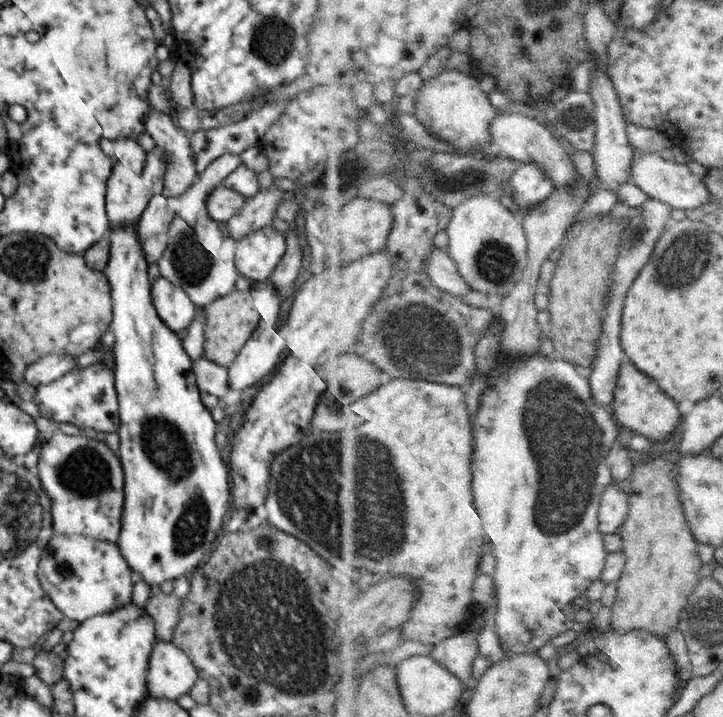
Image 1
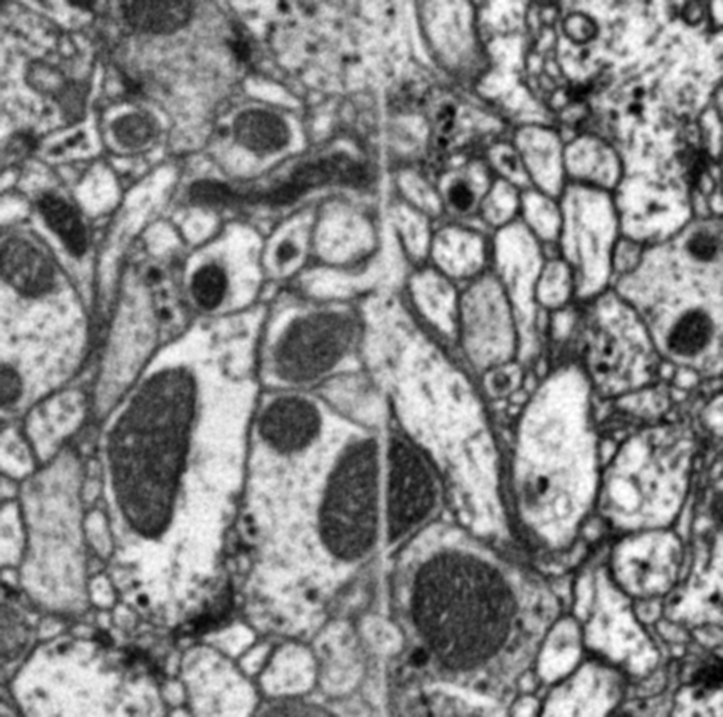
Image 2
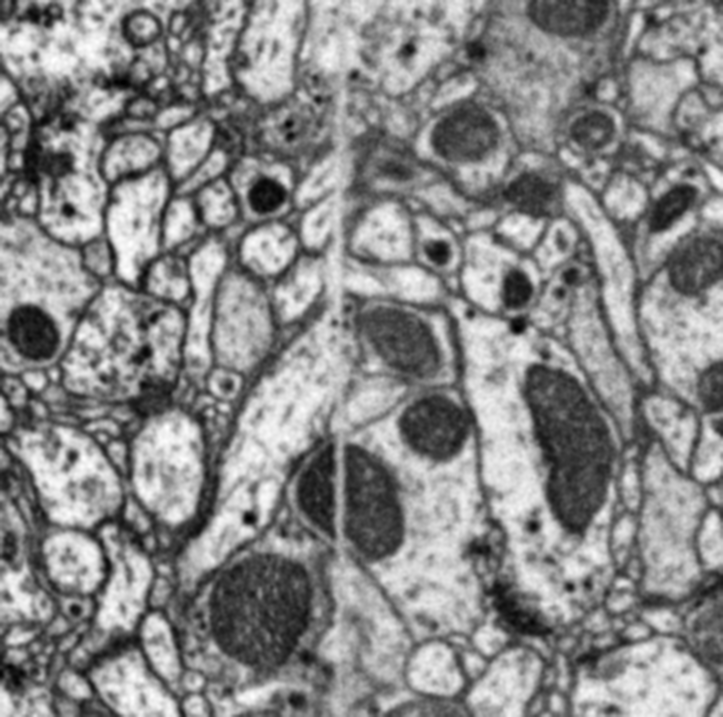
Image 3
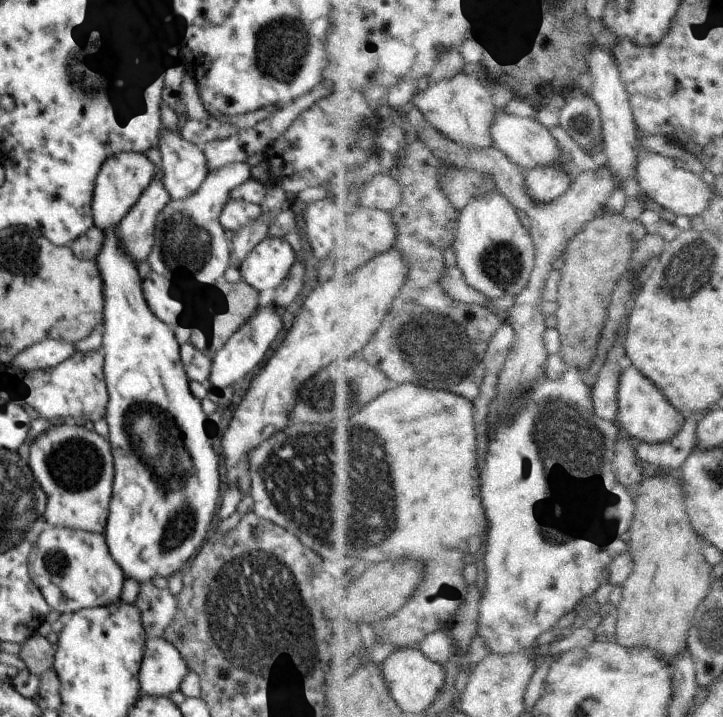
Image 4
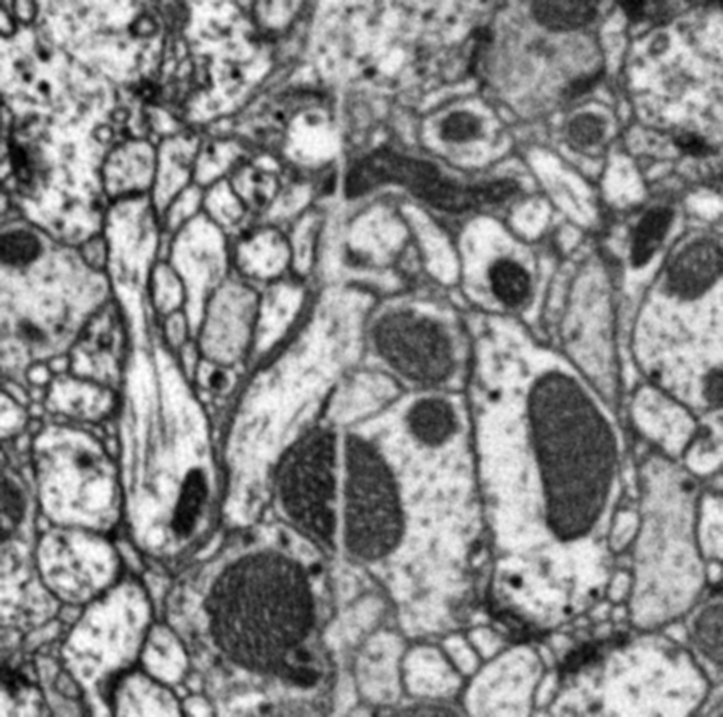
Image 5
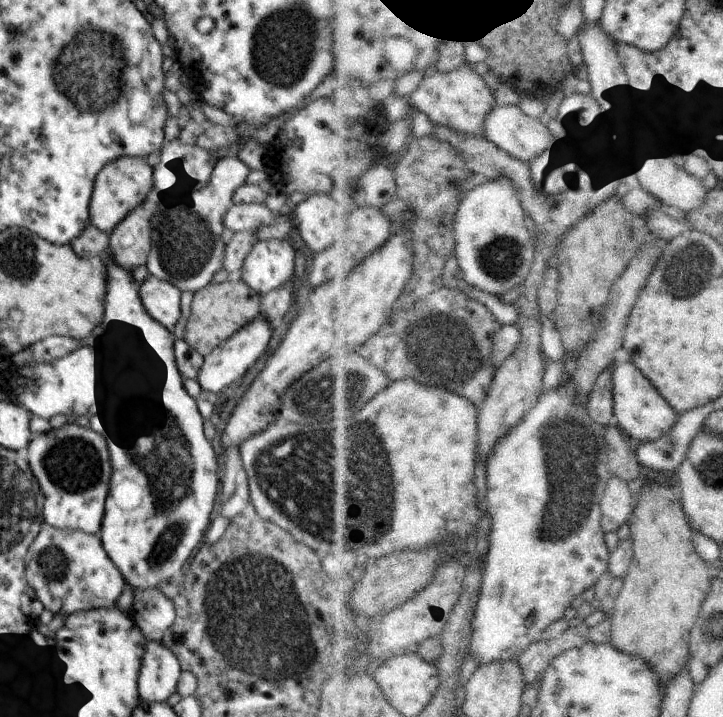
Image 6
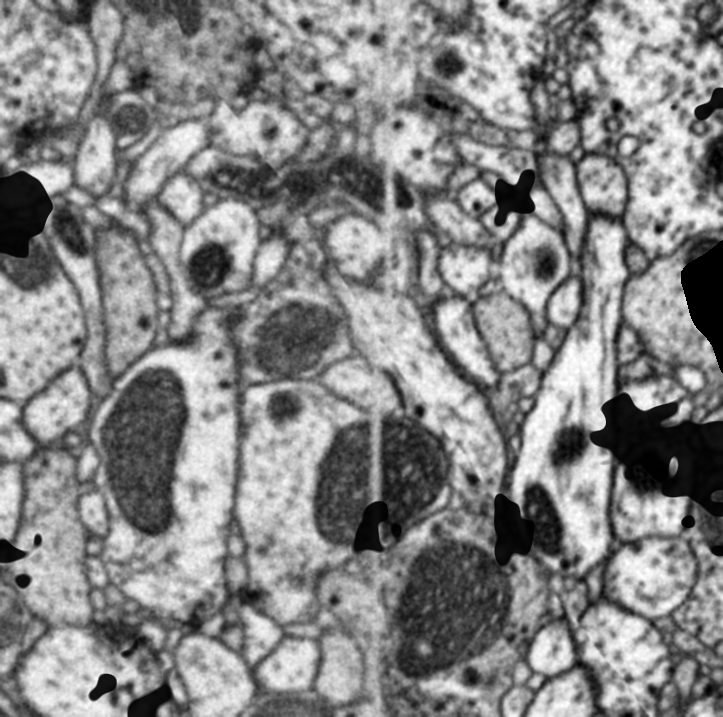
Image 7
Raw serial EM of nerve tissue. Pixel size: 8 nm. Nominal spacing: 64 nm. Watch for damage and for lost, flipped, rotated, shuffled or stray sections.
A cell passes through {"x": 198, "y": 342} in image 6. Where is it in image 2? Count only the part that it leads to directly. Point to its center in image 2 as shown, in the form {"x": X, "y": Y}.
{"x": 486, "y": 333}

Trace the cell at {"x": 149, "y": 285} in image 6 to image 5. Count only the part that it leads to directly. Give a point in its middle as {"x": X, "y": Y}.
{"x": 166, "y": 289}

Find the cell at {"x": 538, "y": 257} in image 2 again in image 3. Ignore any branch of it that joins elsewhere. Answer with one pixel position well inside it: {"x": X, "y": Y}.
{"x": 208, "y": 263}

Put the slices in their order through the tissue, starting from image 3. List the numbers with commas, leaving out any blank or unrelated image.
3, 2, 5, 7, 1, 4, 6

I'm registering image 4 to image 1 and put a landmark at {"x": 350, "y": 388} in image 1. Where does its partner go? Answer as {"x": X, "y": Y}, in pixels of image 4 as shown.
{"x": 358, "y": 397}

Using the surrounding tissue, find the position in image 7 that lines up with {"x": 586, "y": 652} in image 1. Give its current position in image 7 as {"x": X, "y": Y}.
{"x": 137, "y": 633}

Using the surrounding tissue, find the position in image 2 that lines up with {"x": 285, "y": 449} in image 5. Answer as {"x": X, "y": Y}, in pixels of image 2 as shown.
{"x": 437, "y": 449}

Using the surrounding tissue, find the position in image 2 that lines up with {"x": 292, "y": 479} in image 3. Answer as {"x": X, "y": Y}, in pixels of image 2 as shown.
{"x": 430, "y": 479}

